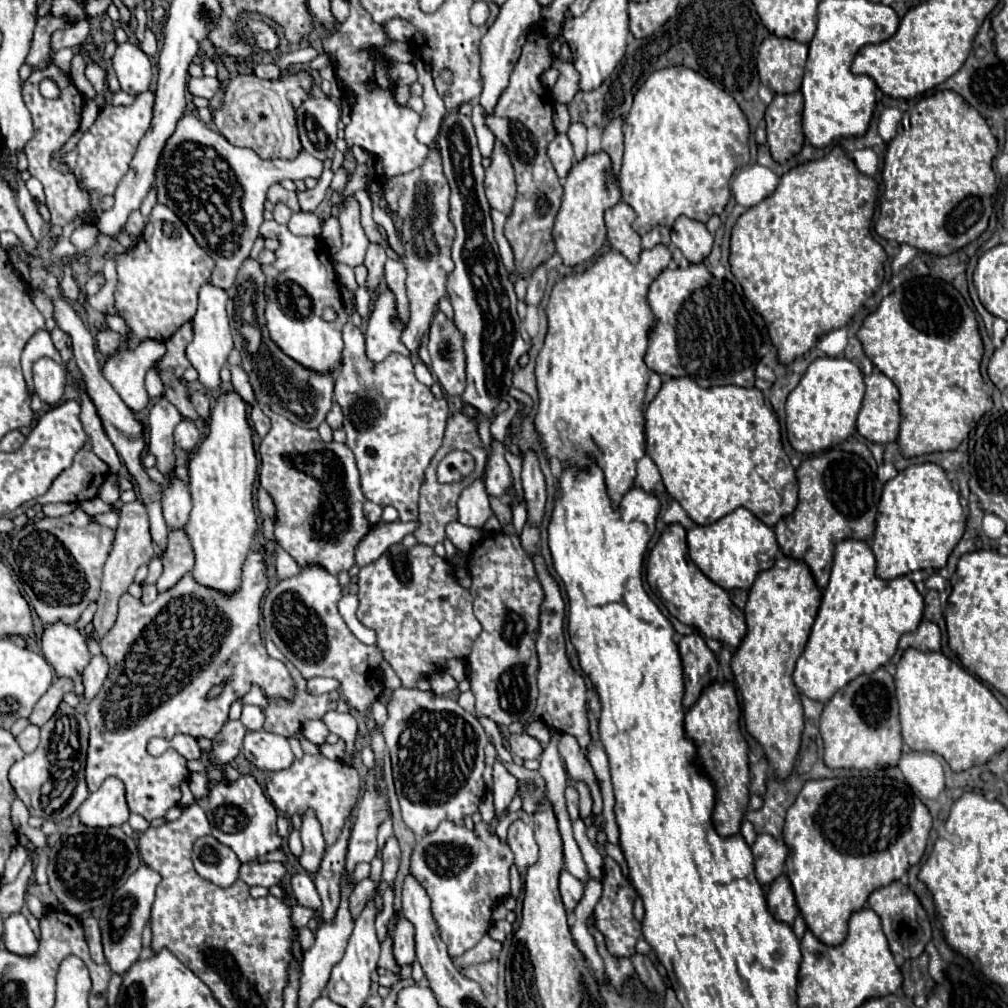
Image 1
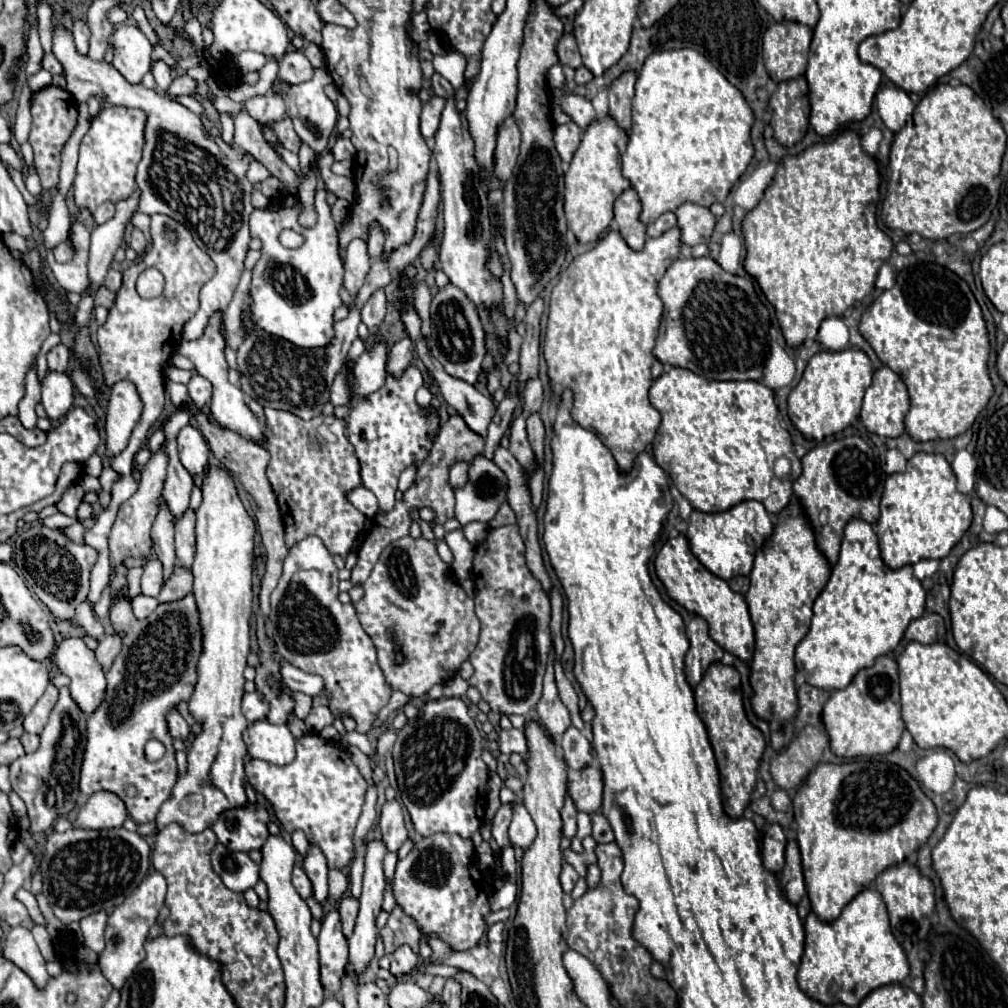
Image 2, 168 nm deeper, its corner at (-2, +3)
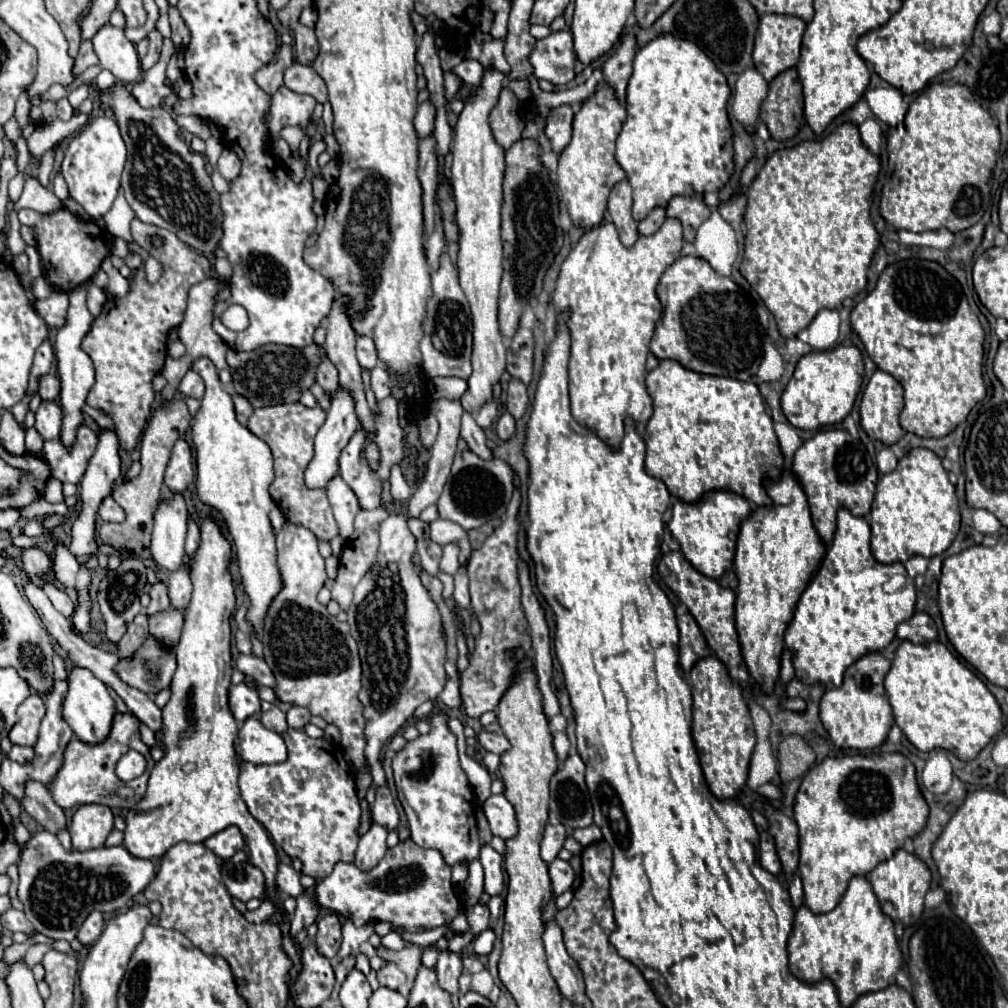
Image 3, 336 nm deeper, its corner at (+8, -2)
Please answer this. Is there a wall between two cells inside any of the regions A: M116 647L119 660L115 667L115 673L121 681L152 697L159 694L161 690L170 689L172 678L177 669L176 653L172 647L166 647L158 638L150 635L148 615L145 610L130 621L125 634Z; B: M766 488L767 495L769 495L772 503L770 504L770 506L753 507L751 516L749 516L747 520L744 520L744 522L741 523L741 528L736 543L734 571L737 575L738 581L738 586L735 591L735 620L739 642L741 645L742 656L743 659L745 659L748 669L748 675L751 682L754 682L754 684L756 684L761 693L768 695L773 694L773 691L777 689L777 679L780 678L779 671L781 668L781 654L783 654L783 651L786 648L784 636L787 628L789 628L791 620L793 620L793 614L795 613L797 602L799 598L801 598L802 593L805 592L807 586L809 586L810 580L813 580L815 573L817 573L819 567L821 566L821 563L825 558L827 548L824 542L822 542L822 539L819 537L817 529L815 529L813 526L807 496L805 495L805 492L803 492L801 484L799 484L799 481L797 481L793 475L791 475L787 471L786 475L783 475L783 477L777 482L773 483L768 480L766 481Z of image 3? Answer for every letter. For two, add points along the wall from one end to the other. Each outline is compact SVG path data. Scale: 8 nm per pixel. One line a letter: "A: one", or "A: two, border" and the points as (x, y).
A: two, border (149, 635), (130, 655), (119, 656)
B: one

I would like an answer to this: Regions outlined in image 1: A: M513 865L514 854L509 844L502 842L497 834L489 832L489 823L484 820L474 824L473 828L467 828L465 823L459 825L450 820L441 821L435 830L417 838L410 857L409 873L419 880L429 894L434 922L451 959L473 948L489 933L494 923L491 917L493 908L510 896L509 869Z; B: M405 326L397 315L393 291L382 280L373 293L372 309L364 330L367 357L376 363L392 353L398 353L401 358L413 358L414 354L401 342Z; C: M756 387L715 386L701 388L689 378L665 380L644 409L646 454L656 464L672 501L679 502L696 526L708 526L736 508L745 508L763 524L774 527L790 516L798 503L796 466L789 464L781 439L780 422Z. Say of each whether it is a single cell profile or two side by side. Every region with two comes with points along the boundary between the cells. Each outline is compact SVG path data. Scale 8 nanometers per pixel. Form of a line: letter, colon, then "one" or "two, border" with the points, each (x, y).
A: one
B: one
C: one

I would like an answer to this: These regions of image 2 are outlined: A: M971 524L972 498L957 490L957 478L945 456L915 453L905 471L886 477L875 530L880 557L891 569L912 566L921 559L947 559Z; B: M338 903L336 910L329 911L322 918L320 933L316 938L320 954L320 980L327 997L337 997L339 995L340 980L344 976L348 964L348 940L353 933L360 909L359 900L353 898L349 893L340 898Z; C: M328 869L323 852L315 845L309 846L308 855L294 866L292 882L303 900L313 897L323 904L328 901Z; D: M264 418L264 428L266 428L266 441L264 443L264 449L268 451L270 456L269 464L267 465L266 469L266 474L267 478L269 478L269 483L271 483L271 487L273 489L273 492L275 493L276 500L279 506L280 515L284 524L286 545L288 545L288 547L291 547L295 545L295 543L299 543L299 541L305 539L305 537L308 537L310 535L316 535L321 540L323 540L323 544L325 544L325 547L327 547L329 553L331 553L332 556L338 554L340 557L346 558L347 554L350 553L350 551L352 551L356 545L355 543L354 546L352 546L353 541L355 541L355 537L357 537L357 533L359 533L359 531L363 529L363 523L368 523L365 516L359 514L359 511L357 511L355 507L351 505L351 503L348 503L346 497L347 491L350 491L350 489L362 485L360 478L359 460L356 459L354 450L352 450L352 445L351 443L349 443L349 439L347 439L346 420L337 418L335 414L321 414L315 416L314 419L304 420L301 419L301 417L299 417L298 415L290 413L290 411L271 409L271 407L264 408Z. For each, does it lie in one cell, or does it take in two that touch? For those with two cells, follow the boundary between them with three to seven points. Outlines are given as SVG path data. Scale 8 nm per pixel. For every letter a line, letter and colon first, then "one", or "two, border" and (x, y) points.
A: one
B: two, border (336, 909), (340, 922), (339, 929), (347, 940)
C: two, border (300, 863), (310, 881), (312, 896)
D: one

